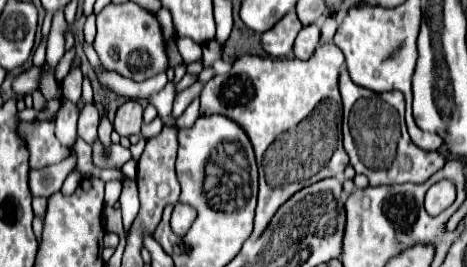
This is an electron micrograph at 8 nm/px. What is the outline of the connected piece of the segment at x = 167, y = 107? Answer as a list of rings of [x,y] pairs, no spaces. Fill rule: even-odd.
[[[168,81],[168,85],[164,87],[164,93],[162,95],[156,95],[156,99],[150,99],[150,103],[158,109],[158,115],[162,117],[164,125],[174,125],[174,119],[170,117],[174,95],[176,95],[176,83]]]

